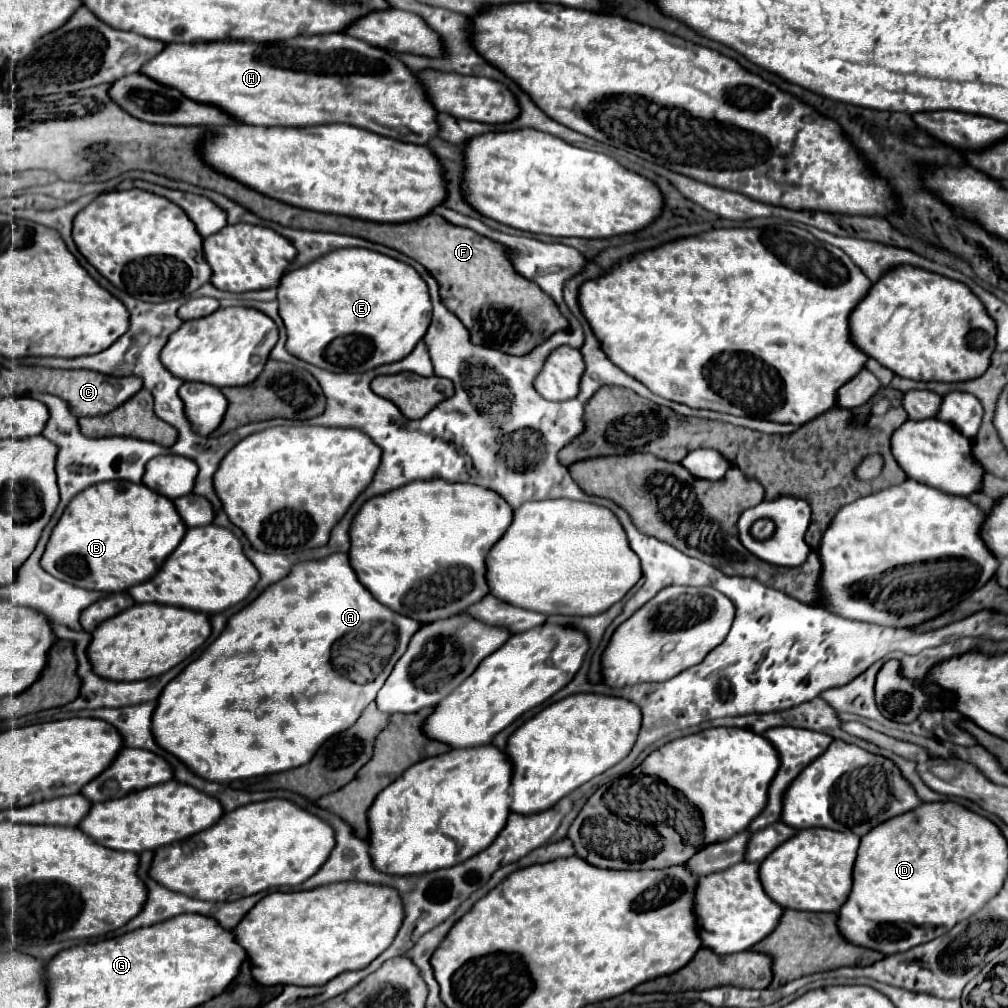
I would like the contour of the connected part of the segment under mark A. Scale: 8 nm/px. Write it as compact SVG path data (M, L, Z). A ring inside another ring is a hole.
M344 552L330 554L322 560L306 560L298 562L292 566L290 574L274 584L270 584L254 602L244 606L240 612L236 612L224 632L202 652L200 658L190 662L186 670L176 676L166 688L164 694L158 698L158 706L152 716L152 732L156 742L172 752L176 758L180 758L192 772L206 780L218 780L218 782L232 782L240 778L252 778L252 776L264 776L264 774L274 774L274 772L284 772L290 768L298 768L316 754L316 750L334 734L340 734L348 730L362 714L362 710L376 698L378 690L390 676L396 660L406 652L410 638L414 632L420 628L420 622L406 618L384 604L380 604L360 582L356 572L350 566L350 558Z

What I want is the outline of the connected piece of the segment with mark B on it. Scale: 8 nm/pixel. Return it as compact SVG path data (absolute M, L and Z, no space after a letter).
M98 482L66 506L52 530L42 566L56 578L100 592L124 592L152 578L186 534L174 502L146 484Z

